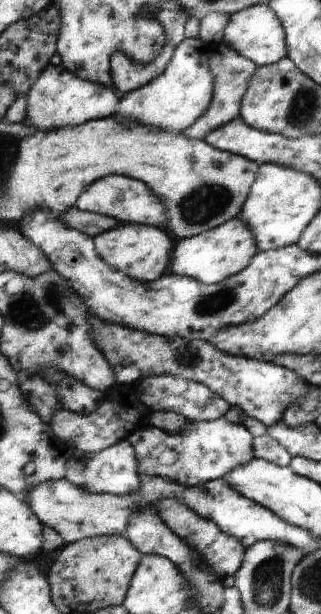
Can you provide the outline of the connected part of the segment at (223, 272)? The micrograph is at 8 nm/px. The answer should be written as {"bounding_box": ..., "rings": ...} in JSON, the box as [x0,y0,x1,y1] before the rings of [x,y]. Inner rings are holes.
{"bounding_box":[171,216,257,285],"rings":[[[239,216],[217,228],[179,240],[171,269],[175,274],[197,279],[205,282],[206,285],[222,283],[229,277],[237,276],[242,269],[248,268],[257,252],[257,242],[253,230]]]}

